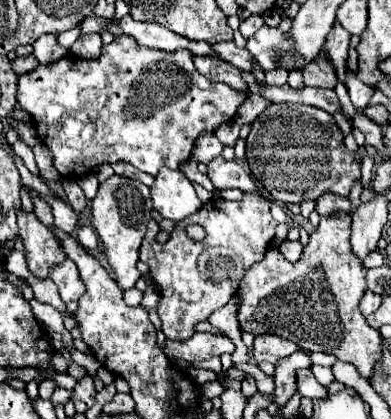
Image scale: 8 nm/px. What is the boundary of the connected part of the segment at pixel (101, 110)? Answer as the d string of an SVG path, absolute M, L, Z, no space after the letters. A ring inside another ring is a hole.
M117 36L109 46L103 46L103 54L97 60L65 56L55 64L39 66L19 76L17 102L31 114L39 140L53 154L53 164L61 176L81 176L95 166L117 161L129 162L137 170L155 176L163 166L177 170L189 158L195 138L223 122L231 122L237 108L245 102L241 90L199 74L191 58L187 50L151 50L137 46L129 36ZM137 110L145 110L145 116L139 116Z

